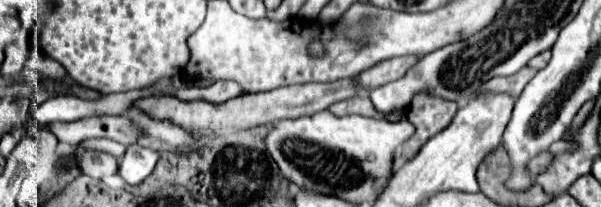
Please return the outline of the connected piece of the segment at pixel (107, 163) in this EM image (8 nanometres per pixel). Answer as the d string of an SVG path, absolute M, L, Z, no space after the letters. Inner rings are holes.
M84 149L84 153L76 155L76 163L84 175L94 179L102 179L104 175L114 175L118 171L118 161L114 155L94 149Z

